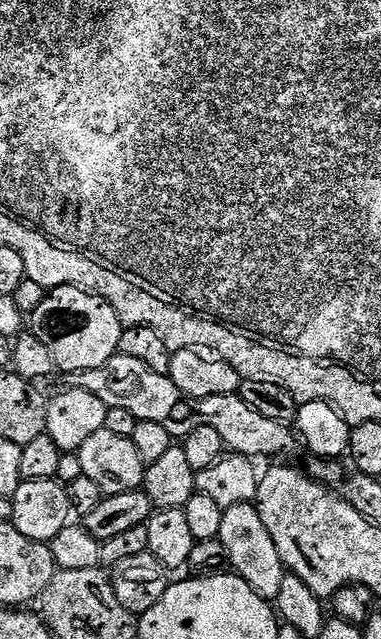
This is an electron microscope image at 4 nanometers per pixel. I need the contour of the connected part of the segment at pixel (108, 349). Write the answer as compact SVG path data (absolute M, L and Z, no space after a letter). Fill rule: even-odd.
M76 287L50 288L29 316L30 334L48 347L56 368L66 373L101 369L119 354L123 329L123 322L105 300Z

